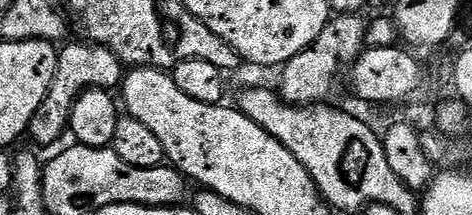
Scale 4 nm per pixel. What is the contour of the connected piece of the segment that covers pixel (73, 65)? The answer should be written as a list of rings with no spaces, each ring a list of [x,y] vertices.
[[[88,40],[73,42],[70,46],[62,45],[57,55],[57,71],[55,80],[51,80],[51,88],[39,104],[35,116],[31,116],[27,134],[34,138],[41,146],[49,146],[60,140],[69,130],[69,117],[75,108],[75,100],[88,90],[112,91],[120,87],[123,81],[123,67],[121,62],[106,46],[98,46]]]

